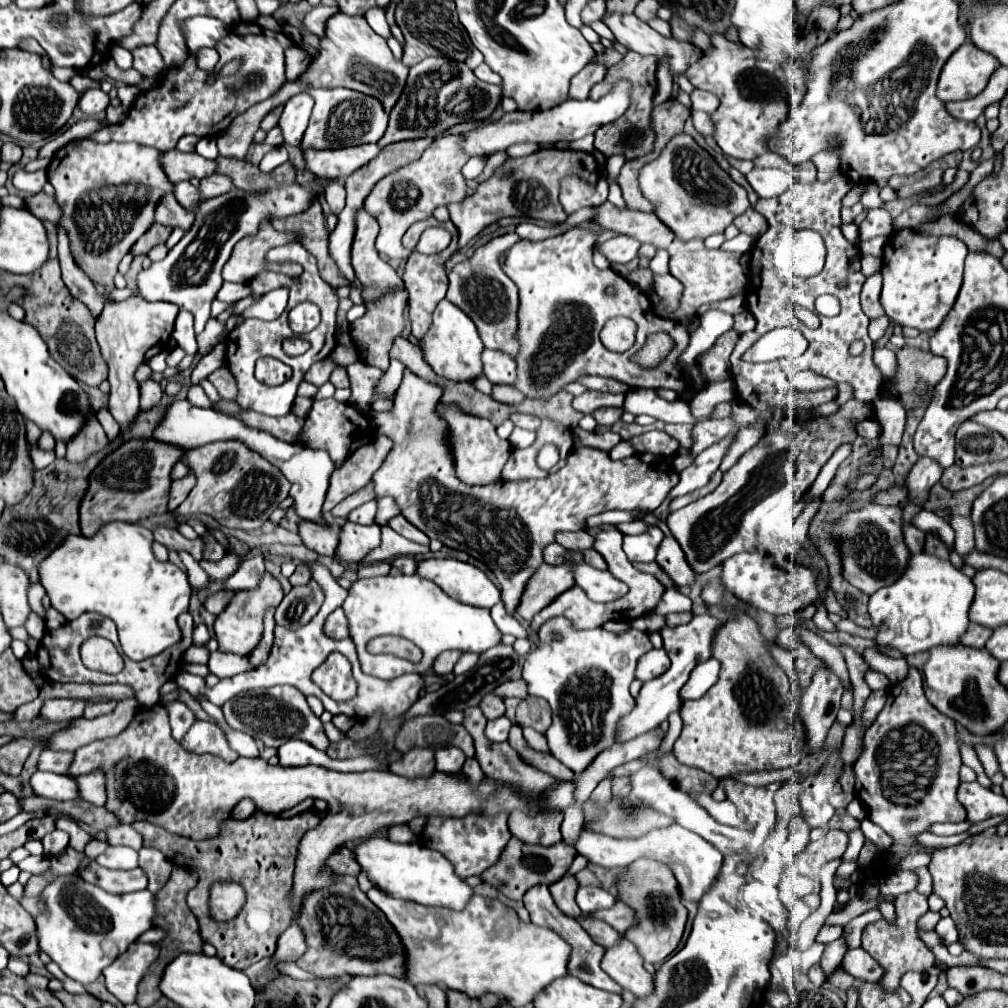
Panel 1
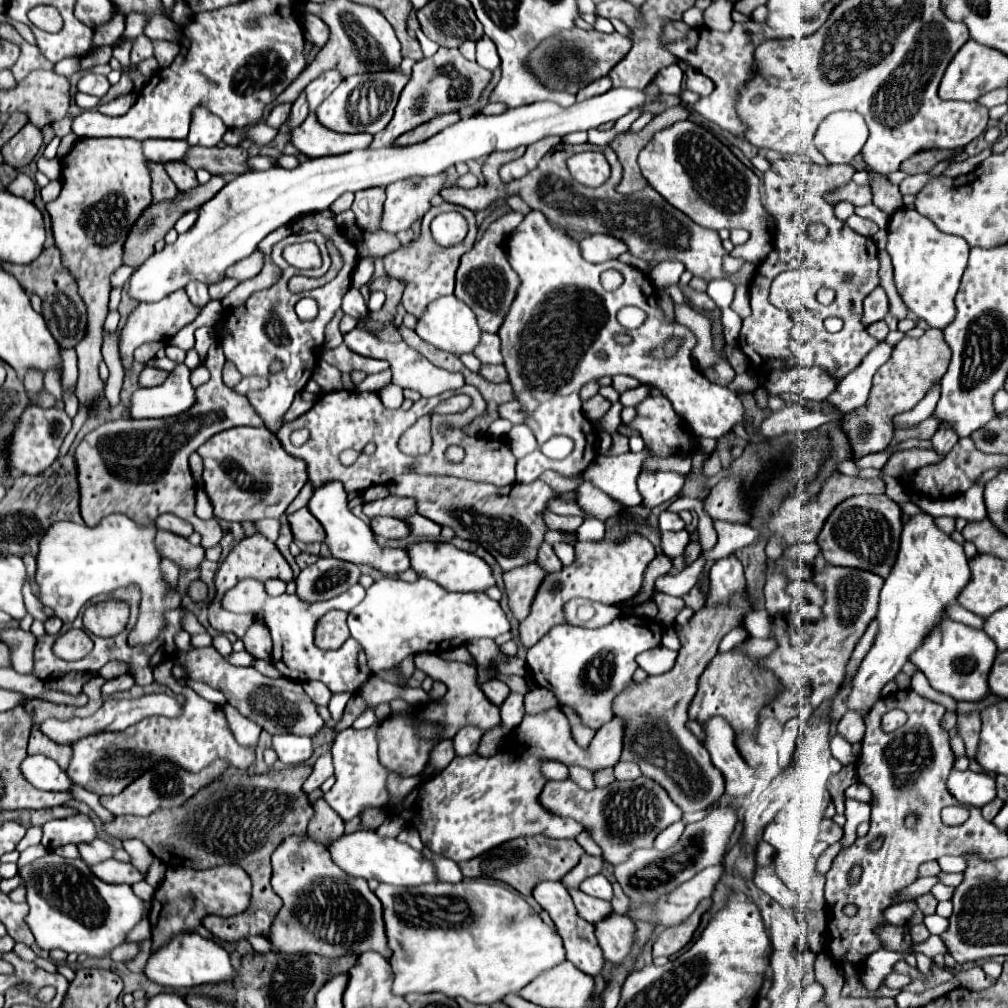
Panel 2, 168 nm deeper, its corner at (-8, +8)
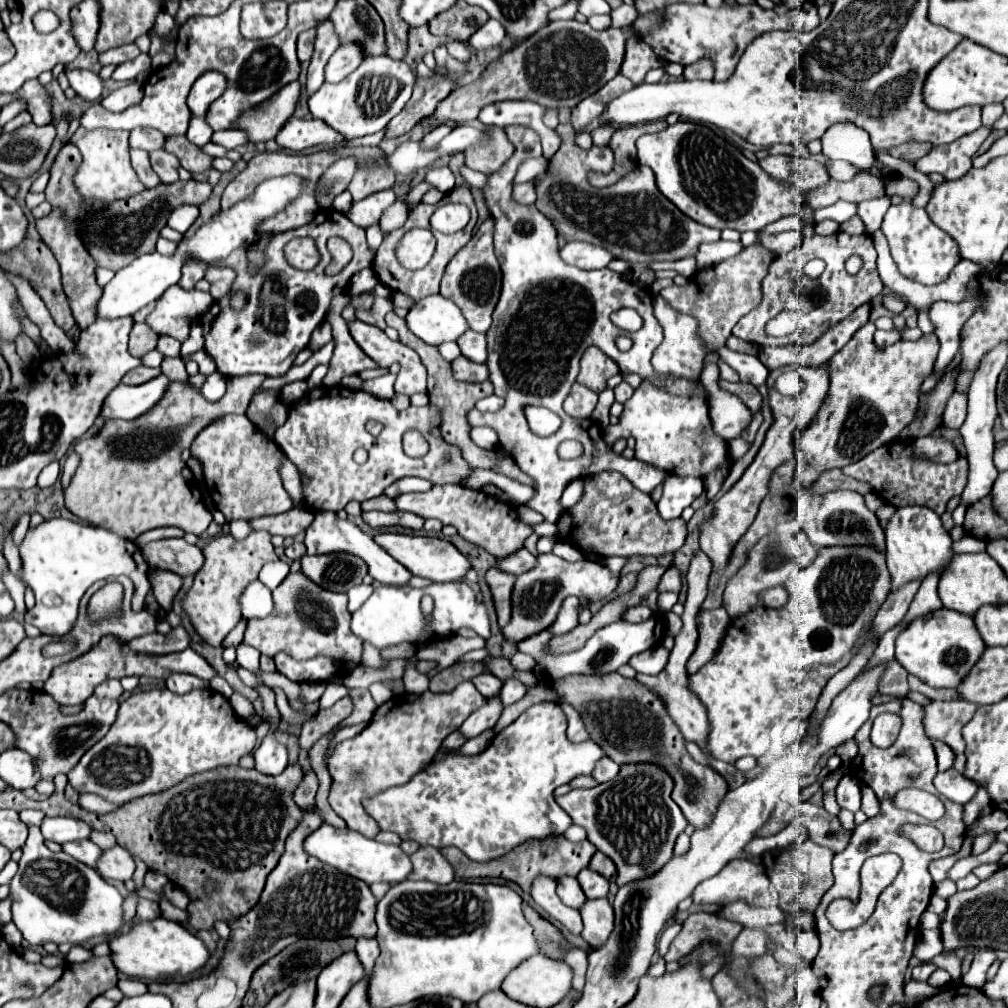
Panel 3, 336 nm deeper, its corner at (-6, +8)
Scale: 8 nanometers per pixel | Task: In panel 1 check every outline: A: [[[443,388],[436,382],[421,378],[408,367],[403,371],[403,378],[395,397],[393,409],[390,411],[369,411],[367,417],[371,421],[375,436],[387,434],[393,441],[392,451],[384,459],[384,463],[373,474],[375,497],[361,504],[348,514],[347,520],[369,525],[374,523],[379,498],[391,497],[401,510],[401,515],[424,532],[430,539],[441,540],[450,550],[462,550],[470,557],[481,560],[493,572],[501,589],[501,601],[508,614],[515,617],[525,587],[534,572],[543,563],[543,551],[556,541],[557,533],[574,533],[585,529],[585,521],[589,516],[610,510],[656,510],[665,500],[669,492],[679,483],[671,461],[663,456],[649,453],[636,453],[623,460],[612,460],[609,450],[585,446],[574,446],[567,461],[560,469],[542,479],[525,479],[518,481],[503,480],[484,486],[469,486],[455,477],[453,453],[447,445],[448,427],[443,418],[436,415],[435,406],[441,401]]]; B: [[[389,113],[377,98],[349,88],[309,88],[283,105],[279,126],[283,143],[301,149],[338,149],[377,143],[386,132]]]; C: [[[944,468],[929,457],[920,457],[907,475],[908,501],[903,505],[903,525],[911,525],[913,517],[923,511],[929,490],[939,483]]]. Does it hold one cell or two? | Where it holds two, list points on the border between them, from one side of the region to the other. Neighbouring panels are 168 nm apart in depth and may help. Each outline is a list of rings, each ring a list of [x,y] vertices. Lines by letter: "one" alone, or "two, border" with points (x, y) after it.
A: one
B: two, border (306, 90), (314, 102), (307, 126), (299, 143), (300, 146)
C: one

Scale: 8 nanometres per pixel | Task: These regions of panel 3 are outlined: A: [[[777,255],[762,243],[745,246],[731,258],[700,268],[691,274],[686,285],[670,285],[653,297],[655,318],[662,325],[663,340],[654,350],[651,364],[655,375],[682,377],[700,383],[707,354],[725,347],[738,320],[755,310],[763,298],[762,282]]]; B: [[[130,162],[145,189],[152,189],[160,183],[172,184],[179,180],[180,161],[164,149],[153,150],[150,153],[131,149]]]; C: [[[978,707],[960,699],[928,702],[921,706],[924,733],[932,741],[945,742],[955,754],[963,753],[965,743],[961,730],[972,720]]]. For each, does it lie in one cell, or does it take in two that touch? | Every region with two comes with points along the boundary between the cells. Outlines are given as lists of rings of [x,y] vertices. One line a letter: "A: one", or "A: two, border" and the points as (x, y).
A: two, border (660, 294), (678, 312), (696, 320), (694, 333), (706, 354)
B: two, border (149, 153), (148, 161), (151, 169), (161, 182)
C: one

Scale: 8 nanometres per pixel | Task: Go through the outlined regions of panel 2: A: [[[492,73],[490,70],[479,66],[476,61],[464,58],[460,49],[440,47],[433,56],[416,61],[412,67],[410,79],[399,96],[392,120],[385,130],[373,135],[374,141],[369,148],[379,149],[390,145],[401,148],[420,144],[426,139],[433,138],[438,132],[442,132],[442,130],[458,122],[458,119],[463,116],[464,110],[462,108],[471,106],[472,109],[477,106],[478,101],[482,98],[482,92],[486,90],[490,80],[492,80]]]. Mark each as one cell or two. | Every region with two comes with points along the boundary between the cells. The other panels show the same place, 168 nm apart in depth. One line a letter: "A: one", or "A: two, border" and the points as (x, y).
A: two, border (461, 112), (443, 113), (440, 116), (434, 117), (413, 129), (405, 131), (392, 144)

